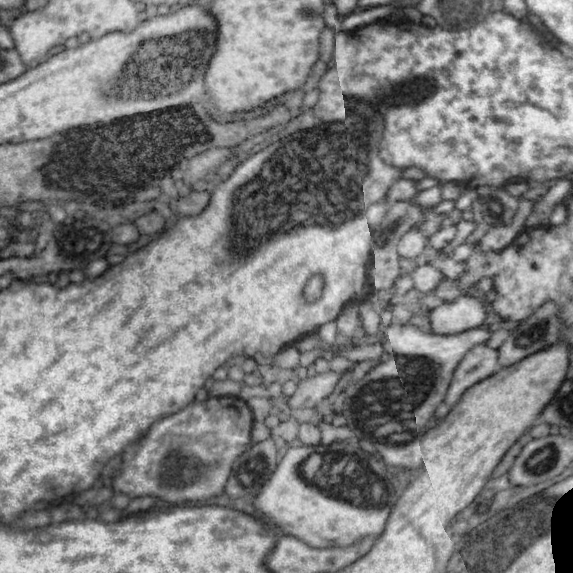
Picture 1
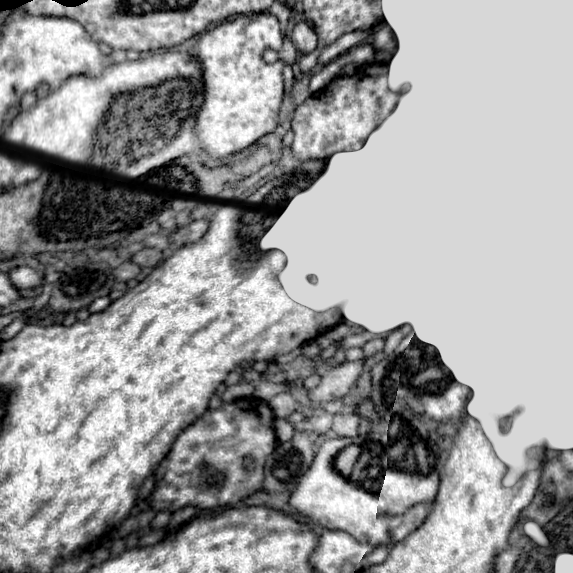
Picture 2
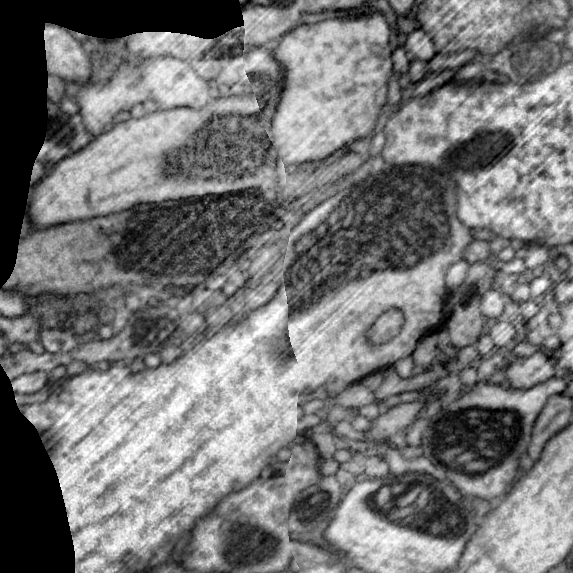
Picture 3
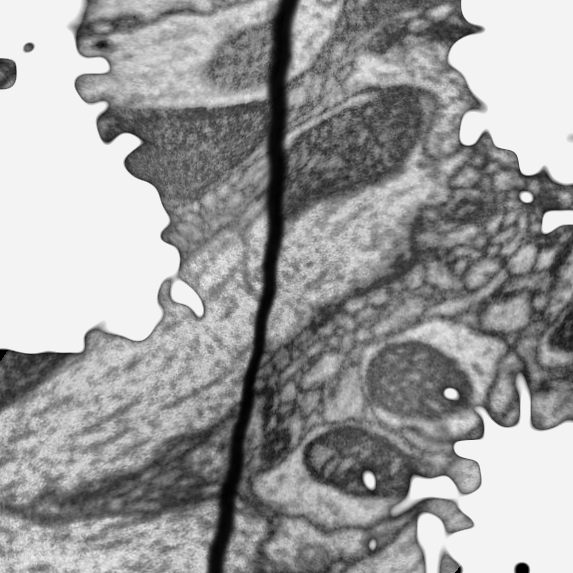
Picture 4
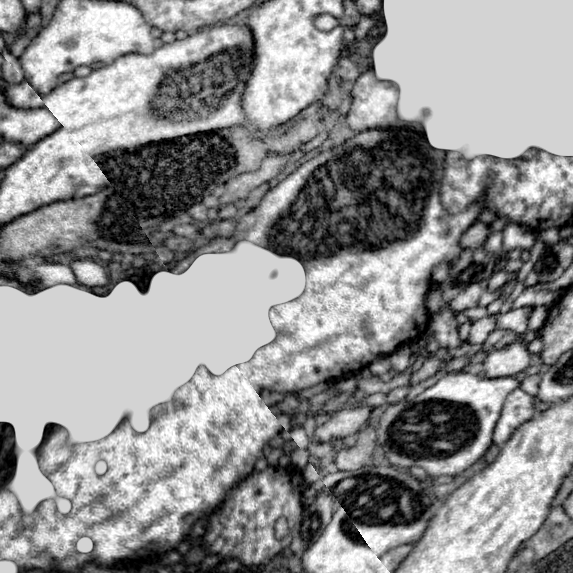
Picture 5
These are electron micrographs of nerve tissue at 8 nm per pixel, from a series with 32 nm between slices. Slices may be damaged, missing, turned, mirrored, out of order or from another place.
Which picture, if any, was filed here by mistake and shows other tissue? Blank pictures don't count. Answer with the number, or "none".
none

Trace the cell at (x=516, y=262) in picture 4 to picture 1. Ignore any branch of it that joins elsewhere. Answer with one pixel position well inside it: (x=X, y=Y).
(x=453, y=269)

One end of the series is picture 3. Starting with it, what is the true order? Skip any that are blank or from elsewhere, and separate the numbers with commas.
3, 1, 2, 5, 4

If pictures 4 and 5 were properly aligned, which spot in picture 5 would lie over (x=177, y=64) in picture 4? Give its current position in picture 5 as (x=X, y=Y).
(x=131, y=102)

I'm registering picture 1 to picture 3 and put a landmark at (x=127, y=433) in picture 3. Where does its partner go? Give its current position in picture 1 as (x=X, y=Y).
(x=50, y=357)

